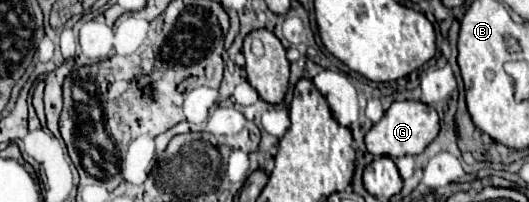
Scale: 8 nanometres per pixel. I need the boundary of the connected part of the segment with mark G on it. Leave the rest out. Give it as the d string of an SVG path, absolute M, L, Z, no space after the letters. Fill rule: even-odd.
M403 100L393 102L385 116L373 124L373 128L365 136L365 146L375 156L389 156L389 158L401 158L401 156L417 156L421 154L439 134L439 116L435 108L417 102L417 100Z

